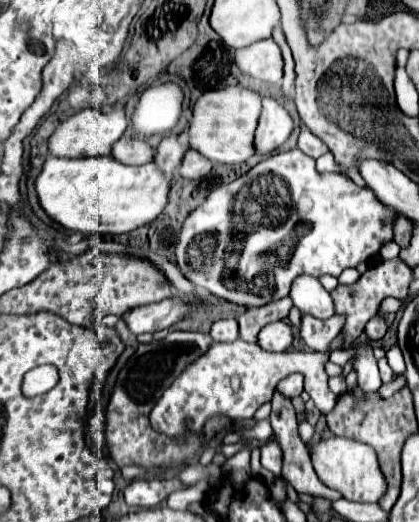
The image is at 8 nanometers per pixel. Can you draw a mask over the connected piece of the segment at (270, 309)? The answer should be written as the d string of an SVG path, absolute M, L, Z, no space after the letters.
M282 298L278 302L260 306L260 308L250 308L248 312L244 312L238 318L238 326L240 326L240 338L246 342L258 342L258 332L262 326L276 322L276 320L284 320L288 316L292 308L292 300L290 298Z

